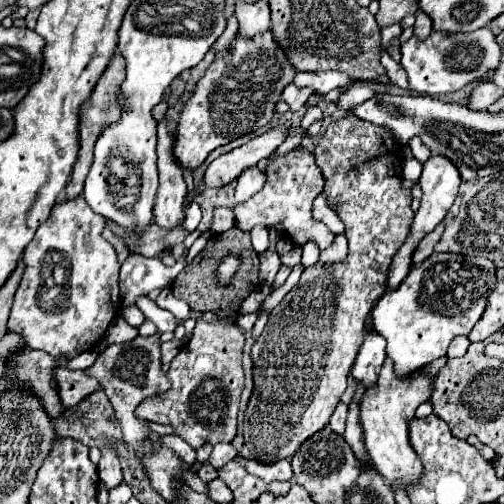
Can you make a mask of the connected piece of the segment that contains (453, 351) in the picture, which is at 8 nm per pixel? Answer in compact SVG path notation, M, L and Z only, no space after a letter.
M454 338L450 348L448 348L448 358L456 358L456 356L464 356L466 350L470 346L470 340L468 338Z

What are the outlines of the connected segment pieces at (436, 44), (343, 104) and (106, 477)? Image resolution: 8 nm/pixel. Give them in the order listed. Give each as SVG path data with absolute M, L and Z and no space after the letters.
M480 28L470 34L446 34L432 30L426 40L412 36L402 44L400 64L408 72L410 88L416 94L448 94L462 90L470 82L494 72L500 64L500 46L496 44L494 34L488 28Z
M354 84L342 98L340 98L340 110L348 110L352 106L358 106L360 102L366 102L370 100L372 96L376 96L378 92L366 84Z
M102 450L102 458L98 464L98 474L100 474L100 486L106 490L112 490L122 484L122 470L120 470L120 460L114 450Z

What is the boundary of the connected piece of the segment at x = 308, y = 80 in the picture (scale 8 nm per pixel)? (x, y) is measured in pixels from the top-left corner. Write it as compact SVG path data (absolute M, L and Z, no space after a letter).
M298 72L294 78L296 86L310 86L316 92L328 94L336 86L352 86L356 80L342 72Z

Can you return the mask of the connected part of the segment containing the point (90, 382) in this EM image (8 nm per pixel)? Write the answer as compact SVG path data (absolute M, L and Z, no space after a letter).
M58 368L54 372L60 388L60 400L66 408L76 406L80 400L86 398L86 394L92 394L92 390L100 390L100 384L96 378L84 374L82 370L68 370L68 368Z

